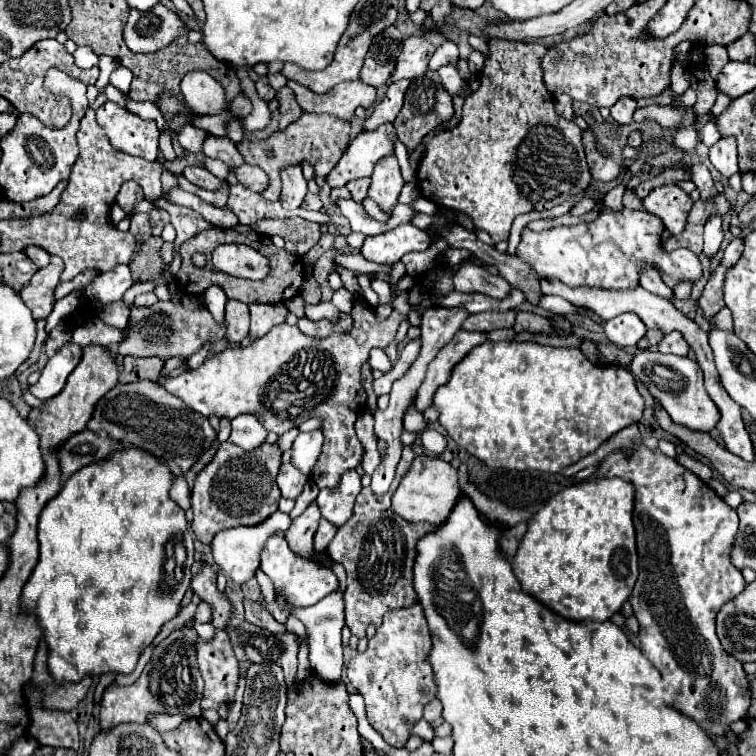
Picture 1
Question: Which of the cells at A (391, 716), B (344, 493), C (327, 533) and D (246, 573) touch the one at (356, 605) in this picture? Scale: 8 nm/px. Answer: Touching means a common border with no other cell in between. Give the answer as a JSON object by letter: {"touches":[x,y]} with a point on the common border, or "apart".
{"A":{"touches":[395,610]},"B":{"touches":[352,507]},"C":{"touches":[332,538]},"D":"apart"}

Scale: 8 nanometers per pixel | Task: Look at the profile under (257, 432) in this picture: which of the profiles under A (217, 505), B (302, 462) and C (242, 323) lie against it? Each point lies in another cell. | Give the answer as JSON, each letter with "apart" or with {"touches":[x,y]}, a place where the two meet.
{"A":{"touches":[243,448]},"B":"apart","C":"apart"}

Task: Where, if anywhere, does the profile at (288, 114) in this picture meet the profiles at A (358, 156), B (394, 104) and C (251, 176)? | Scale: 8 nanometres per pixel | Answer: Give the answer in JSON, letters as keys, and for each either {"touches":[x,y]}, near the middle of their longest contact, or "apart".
{"A":"apart","B":"apart","C":"apart"}

